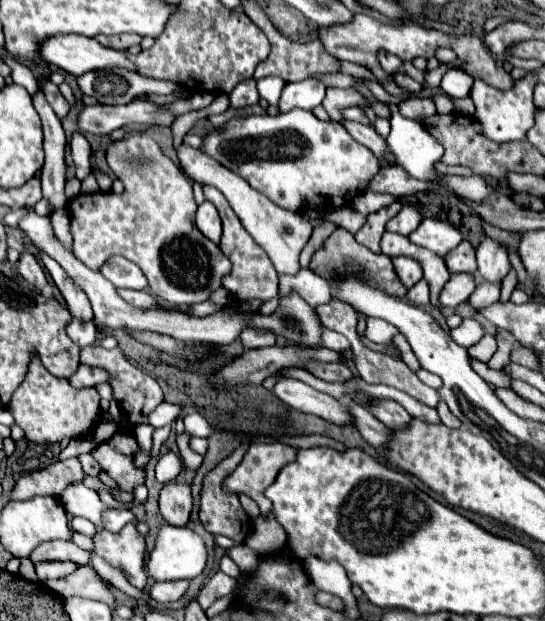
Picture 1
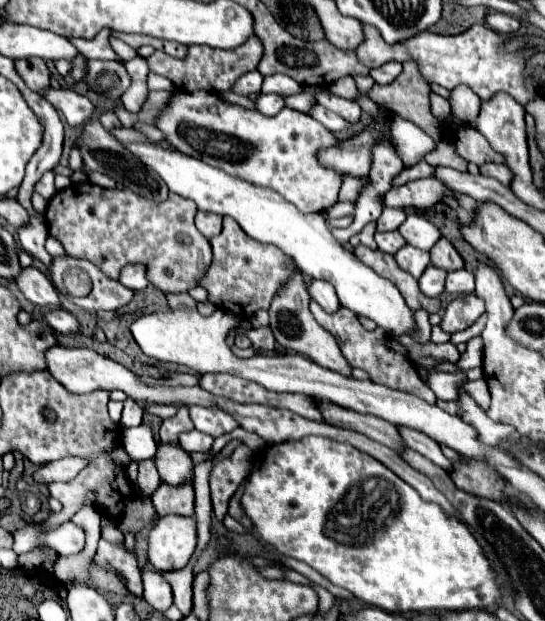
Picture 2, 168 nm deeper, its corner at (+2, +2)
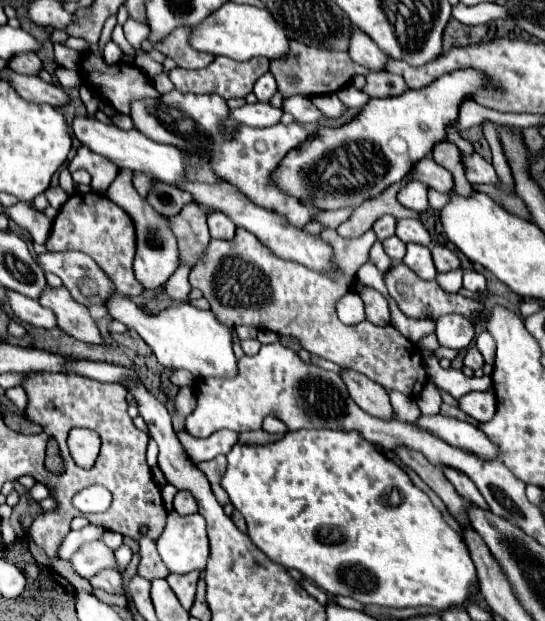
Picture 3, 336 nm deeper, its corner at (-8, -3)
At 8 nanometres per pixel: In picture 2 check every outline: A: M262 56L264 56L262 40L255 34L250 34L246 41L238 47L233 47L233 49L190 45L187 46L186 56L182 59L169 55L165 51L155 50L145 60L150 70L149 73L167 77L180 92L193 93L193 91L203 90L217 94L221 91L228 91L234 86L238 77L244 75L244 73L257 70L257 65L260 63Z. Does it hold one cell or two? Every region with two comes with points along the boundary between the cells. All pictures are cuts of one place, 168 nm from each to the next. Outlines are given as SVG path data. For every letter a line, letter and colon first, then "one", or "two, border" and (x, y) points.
A: one

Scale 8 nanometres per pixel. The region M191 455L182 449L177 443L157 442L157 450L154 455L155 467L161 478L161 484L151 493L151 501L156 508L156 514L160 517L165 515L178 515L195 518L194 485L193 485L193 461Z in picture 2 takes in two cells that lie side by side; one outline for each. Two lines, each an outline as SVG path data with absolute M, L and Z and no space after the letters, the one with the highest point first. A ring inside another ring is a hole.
M157 442L154 455L161 482L168 482L172 486L193 480L193 461L191 455L177 443Z
M192 481L182 482L176 486L161 482L151 493L150 499L156 508L157 516L178 515L195 518L194 491Z

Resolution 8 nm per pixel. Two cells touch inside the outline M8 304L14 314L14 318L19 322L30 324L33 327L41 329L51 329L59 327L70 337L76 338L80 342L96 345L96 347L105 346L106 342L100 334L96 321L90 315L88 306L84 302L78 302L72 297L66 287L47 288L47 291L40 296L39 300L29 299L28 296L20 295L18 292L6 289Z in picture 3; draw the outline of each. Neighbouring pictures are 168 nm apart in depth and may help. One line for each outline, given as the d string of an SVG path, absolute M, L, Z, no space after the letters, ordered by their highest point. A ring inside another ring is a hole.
M49 287L37 301L52 310L53 315L56 315L57 327L70 337L96 347L106 345L96 321L88 311L88 306L84 302L76 301L66 287Z
M7 289L6 296L8 297L8 304L10 304L14 318L17 321L30 324L33 327L37 327L37 329L57 327L56 315L53 315L52 310L40 305L38 301Z

